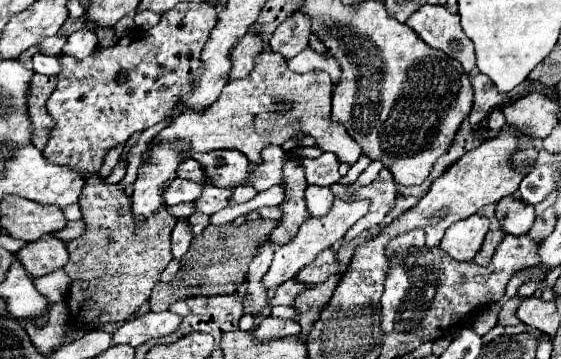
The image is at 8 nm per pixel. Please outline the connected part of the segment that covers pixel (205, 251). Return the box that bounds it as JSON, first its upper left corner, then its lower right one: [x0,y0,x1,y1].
[150,220,280,312]

